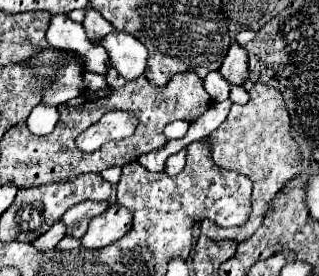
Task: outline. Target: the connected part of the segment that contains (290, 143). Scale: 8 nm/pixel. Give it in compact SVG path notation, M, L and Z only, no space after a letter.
M261 83L255 85L249 93L251 93L251 101L247 105L233 105L227 119L221 123L221 127L209 135L209 143L211 143L211 157L215 159L215 163L219 163L219 167L237 171L253 181L251 213L243 225L231 227L231 229L223 229L209 219L201 221L199 223L201 233L213 241L231 239L241 243L249 235L253 235L261 227L261 217L269 209L269 203L277 195L277 191L289 179L301 173L301 153L289 131L291 119L281 93Z

